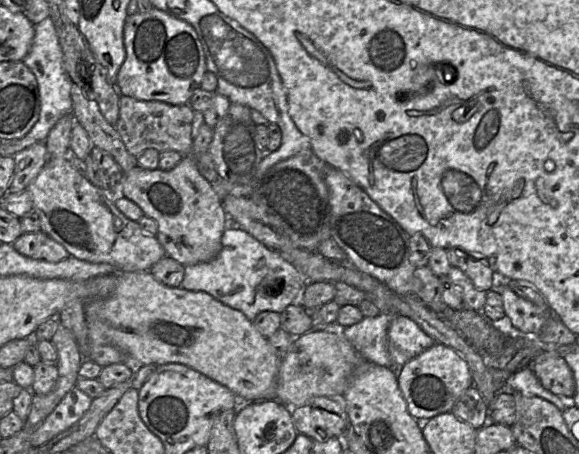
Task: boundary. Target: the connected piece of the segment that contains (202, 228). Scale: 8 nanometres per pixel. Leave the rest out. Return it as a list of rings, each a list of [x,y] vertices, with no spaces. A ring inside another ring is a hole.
[[[203,123],[197,136],[193,140],[192,153],[184,155],[181,162],[170,171],[160,169],[147,170],[135,166],[130,171],[123,173],[123,194],[136,205],[143,213],[156,221],[158,225],[157,240],[163,246],[166,256],[176,260],[184,266],[209,262],[213,260],[222,248],[222,236],[229,227],[229,218],[222,206],[222,199],[214,187],[199,172],[194,154],[205,154],[208,152],[213,140],[214,129]]]

